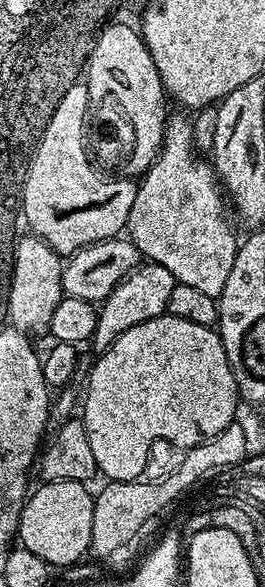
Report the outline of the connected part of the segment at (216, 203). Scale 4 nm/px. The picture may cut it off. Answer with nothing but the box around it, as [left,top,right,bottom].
[128,121,239,294]

